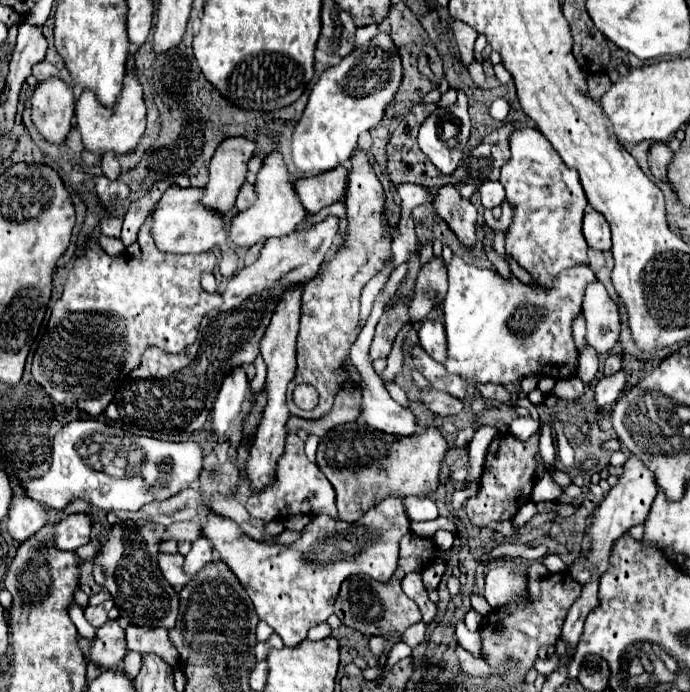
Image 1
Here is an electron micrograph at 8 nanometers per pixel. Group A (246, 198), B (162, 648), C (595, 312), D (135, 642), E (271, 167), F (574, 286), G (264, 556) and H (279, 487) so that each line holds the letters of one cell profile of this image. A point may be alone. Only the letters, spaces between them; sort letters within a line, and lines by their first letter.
A
B D
C
E
F
G
H

